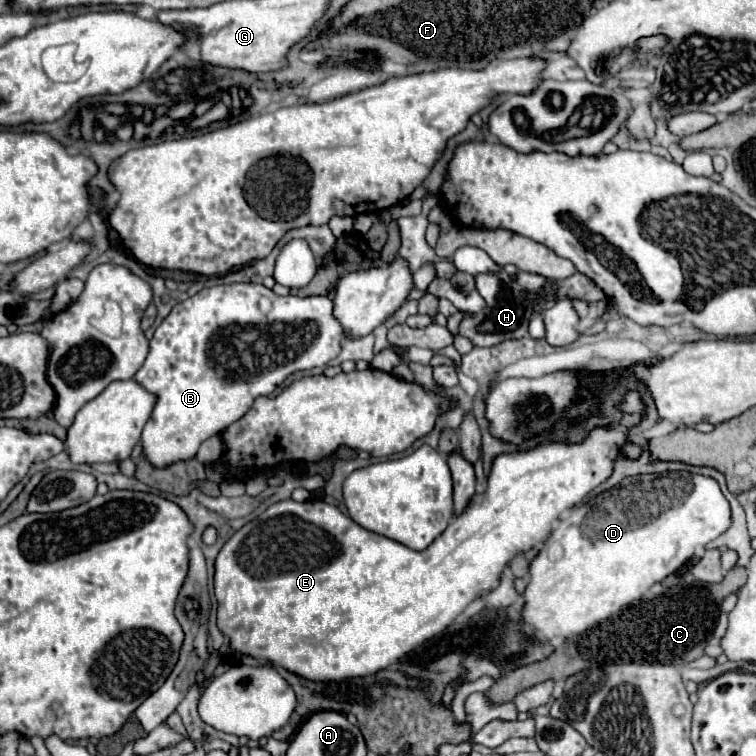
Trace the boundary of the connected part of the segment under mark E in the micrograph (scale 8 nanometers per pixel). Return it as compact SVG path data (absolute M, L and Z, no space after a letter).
M631 390L625 394L623 402L619 404L619 410L623 414L623 418L611 426L599 426L589 430L587 438L581 444L565 444L565 442L547 442L541 446L535 446L531 450L525 452L511 452L511 454L499 454L493 464L491 464L491 472L487 478L487 490L483 494L475 494L465 512L455 516L449 526L445 528L445 532L441 536L437 536L423 552L411 550L405 544L399 544L391 538L385 538L381 534L369 532L365 528L361 528L357 522L353 522L347 514L343 514L337 506L327 504L323 500L307 500L307 502L295 502L295 500L283 500L277 502L273 506L269 506L263 514L259 514L255 520L247 522L241 530L237 530L231 540L221 548L217 562L215 562L215 596L217 596L217 626L219 630L231 638L231 648L239 654L251 654L255 658L265 658L277 666L287 668L289 672L295 672L307 680L313 682L331 682L331 680L345 680L345 678L359 678L361 674L375 674L377 670L383 670L395 662L399 662L403 656L407 656L409 652L413 652L415 648L419 648L421 644L425 644L427 640L435 638L439 632L443 632L447 626L453 624L453 620L477 598L489 594L491 590L495 590L499 586L501 580L501 572L503 568L517 556L517 554L525 554L529 552L535 544L545 542L551 534L551 526L553 522L561 516L561 512L571 510L573 506L577 506L593 488L597 488L601 482L605 482L611 474L613 474L613 458L611 458L611 450L617 448L623 456L637 460L643 452L641 446L627 442L627 432L631 426L637 426L641 422L641 418L645 416L645 404L641 400L641 394L637 390Z

